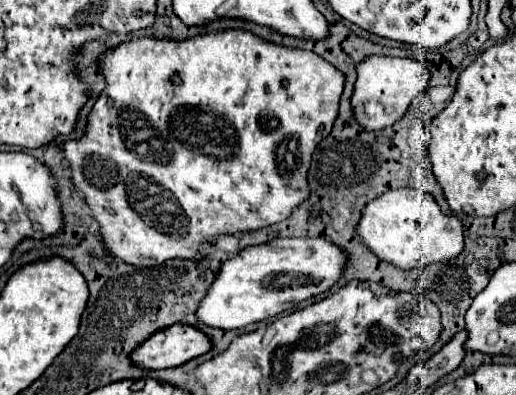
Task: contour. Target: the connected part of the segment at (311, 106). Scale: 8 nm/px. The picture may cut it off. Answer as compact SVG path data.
M243 28L207 32L203 36L193 36L187 40L139 36L101 54L99 72L105 78L105 90L97 96L87 116L85 134L79 140L63 142L61 150L63 156L69 160L71 180L75 188L85 196L93 218L99 222L103 246L109 250L109 254L115 254L115 258L133 266L155 266L163 264L169 258L197 258L199 244L211 242L217 234L249 232L285 220L291 210L301 204L309 194L305 176L309 170L311 154L333 128L345 80L345 76L329 62L325 62L325 58L321 58L319 54L313 54L303 48L267 42L261 36Z

